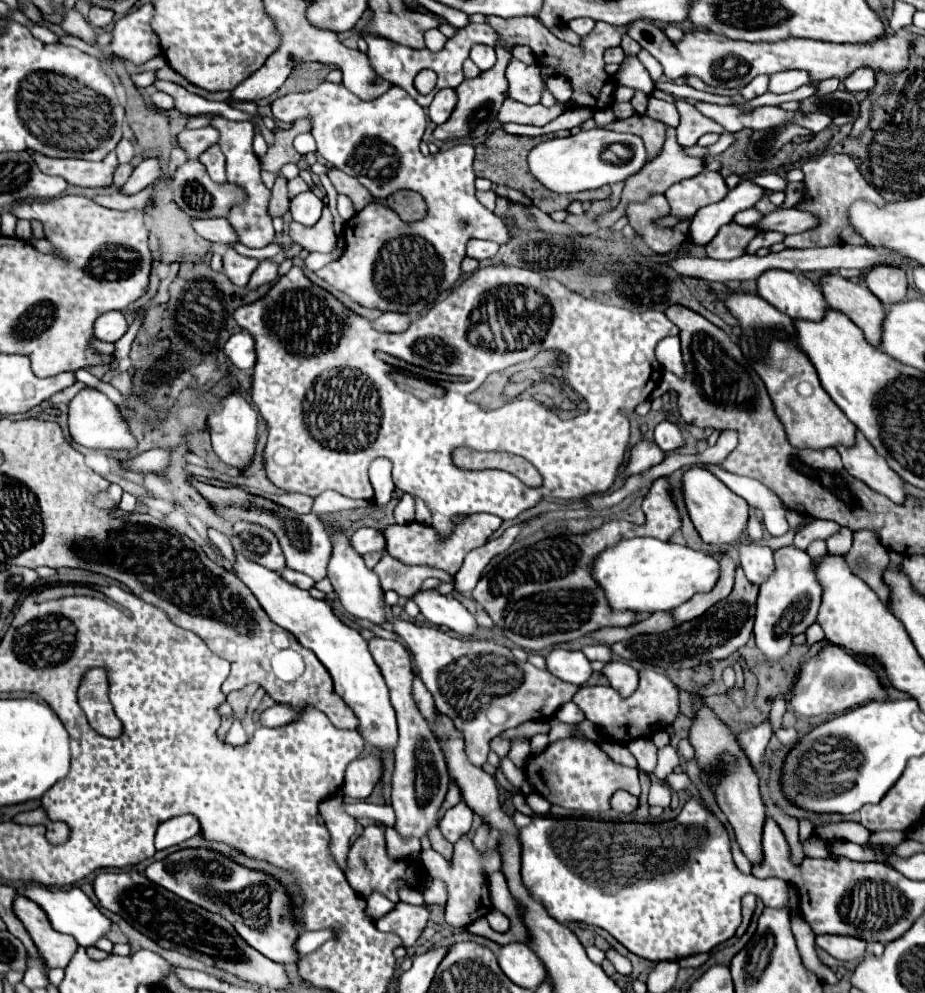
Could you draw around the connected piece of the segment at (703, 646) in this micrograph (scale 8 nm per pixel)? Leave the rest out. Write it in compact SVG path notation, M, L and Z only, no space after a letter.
M740 566L736 568L736 584L728 598L712 606L704 616L684 622L678 628L672 628L662 634L642 634L634 636L632 640L612 644L612 650L624 658L624 660L640 660L654 664L664 670L680 670L680 668L696 668L702 662L714 662L730 656L738 648L742 648L750 636L754 626L754 614L756 614L756 598L758 598L758 586L748 582Z

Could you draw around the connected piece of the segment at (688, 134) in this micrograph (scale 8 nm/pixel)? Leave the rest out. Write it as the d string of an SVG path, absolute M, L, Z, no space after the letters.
M678 100L678 102L676 102L676 108L678 108L678 112L680 112L680 126L676 128L676 136L678 136L676 142L678 142L682 148L694 146L702 134L708 134L708 132L718 132L718 134L722 134L722 132L724 132L724 128L722 128L718 122L714 122L714 120L706 118L704 114L700 114L700 112L698 112L692 104L688 104L686 100Z

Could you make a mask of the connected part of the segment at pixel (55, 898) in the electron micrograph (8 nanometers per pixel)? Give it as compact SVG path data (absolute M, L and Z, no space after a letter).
M30 884L30 886L26 886L26 888L20 888L18 894L24 896L24 898L28 898L28 900L32 900L32 902L36 902L36 904L44 910L44 914L48 916L48 920L50 920L50 924L52 924L52 928L54 928L56 932L74 936L74 940L76 940L80 946L84 946L84 948L92 946L98 938L106 936L106 932L108 932L110 926L112 926L112 922L90 902L90 898L88 898L78 886L52 890L52 888L44 888L44 886Z

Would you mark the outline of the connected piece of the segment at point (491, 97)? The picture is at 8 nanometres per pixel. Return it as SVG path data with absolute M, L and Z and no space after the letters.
M498 48L496 56L498 56L498 62L496 62L496 66L492 70L482 72L474 80L464 80L456 88L458 104L456 104L452 116L448 118L448 122L440 124L434 130L434 136L438 140L448 140L448 138L478 138L478 136L484 136L488 132L490 122L496 118L502 102L508 98L508 80L504 76L504 72L506 72L508 62L512 60L512 54L508 50L504 50L504 48Z

